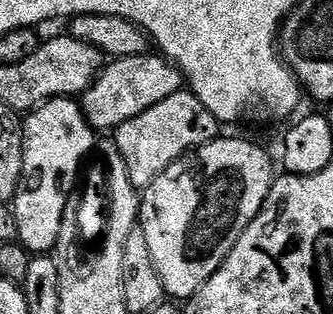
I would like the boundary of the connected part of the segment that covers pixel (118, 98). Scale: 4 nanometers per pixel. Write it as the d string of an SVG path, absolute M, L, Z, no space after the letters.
M149 54L118 58L110 61L94 79L92 86L80 99L81 110L94 131L116 131L127 120L147 112L155 104L167 100L167 96L182 93L181 71L164 57L153 58Z

